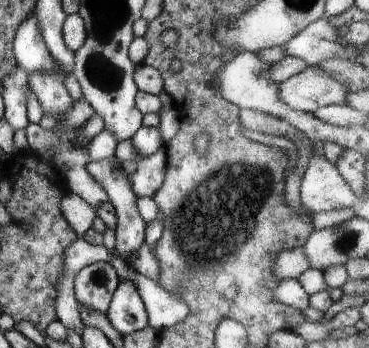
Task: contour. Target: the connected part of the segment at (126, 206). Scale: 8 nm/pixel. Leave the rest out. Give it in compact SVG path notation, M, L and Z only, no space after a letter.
M113 156L104 160L90 161L86 166L90 178L99 184L107 194L107 200L113 206L115 212L115 224L112 227L115 232L116 254L131 268L129 260L136 249L143 243L145 223L135 207L137 194L131 189L128 173L123 169L122 163Z

